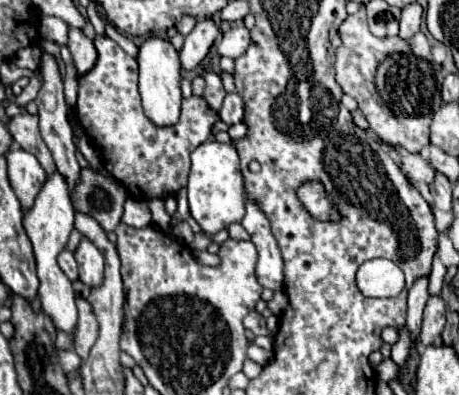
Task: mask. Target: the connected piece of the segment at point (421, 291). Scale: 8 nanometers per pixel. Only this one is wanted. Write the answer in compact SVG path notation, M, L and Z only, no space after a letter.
M417 279L417 283L413 283L413 287L409 287L409 311L407 311L407 329L411 331L411 337L417 341L417 333L421 329L421 317L423 317L423 309L425 303L429 299L429 279Z

